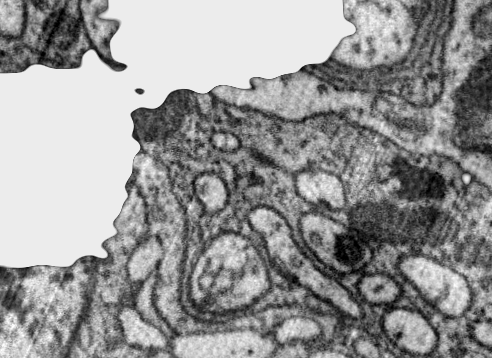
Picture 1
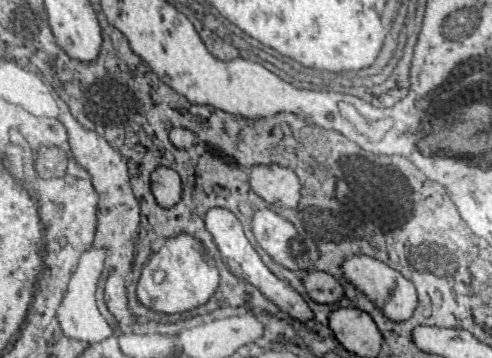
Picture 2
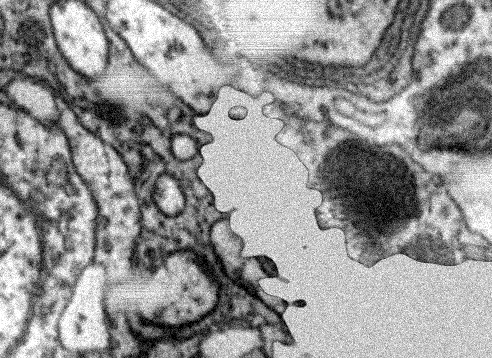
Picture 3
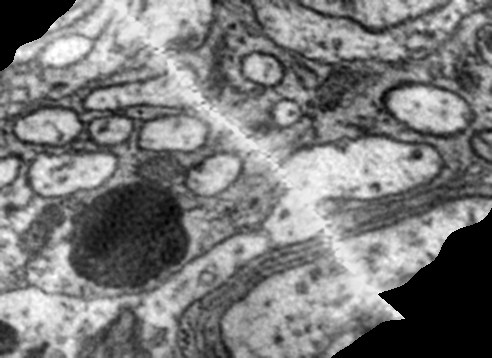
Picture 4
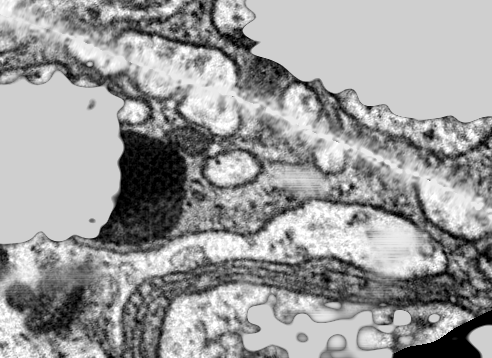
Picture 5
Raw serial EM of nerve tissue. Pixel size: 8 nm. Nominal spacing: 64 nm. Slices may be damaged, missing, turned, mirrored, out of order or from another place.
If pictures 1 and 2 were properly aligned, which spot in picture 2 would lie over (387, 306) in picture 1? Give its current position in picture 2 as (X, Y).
(339, 307)

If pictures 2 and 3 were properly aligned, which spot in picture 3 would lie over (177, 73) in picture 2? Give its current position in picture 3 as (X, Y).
(182, 80)

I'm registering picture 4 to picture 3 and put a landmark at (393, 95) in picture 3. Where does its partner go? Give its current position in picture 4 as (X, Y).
(182, 320)

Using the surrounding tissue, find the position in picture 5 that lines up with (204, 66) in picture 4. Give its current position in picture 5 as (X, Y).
(248, 80)

